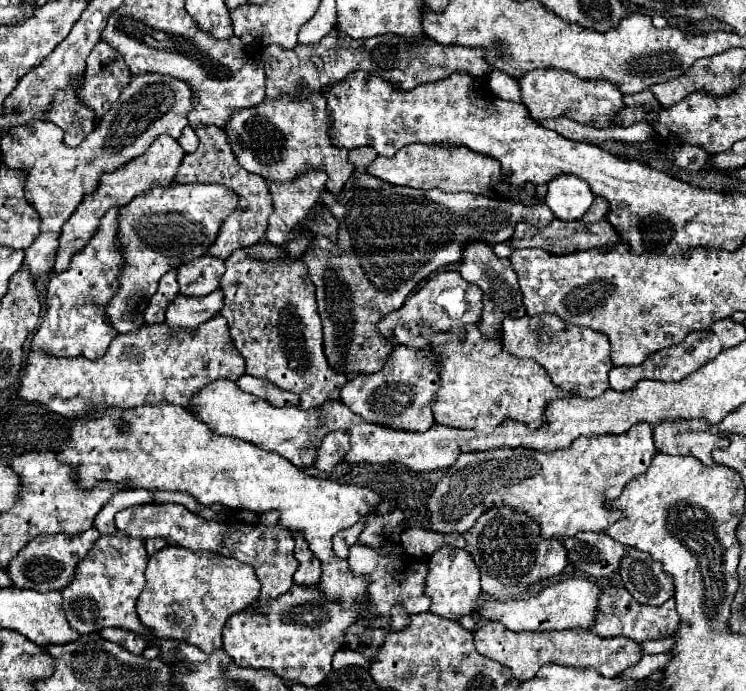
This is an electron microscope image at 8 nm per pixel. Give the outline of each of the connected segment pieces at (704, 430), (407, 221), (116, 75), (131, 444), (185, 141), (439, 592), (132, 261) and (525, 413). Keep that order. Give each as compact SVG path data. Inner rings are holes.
M667 420L655 424L655 446L661 454L695 456L705 466L715 466L713 450L725 450L729 440L719 436L705 420Z
M353 148L349 158L355 162L355 172L343 192L339 198L329 192L321 196L321 202L335 212L337 220L351 220L351 232L349 224L341 222L337 244L323 236L305 234L285 248L289 258L303 258L305 264L313 256L323 256L323 268L309 268L309 276L317 286L325 356L331 368L341 374L371 374L385 364L393 344L375 332L379 318L401 308L415 286L431 272L461 262L471 242L495 246L511 238L517 222L543 228L555 218L545 202L525 206L469 192L447 194L391 186L369 176L367 168L375 156L373 148Z
M99 40L87 58L85 80L77 90L77 96L95 112L99 122L129 82L131 72L123 56L119 56L119 52L115 52L115 48L111 48L105 40Z
M167 402L145 404L133 410L103 408L103 412L97 412L95 416L75 418L71 424L71 442L59 448L57 458L77 468L79 482L85 488L91 488L101 480L111 480L127 482L131 488L189 492L203 506L223 504L233 510L253 510L257 514L271 510L279 512L279 524L287 530L303 532L311 552L319 558L323 570L319 588L324 595L330 600L339 600L345 610L354 606L364 610L365 617L346 631L345 646L363 654L369 662L373 662L379 654L379 648L389 632L401 630L411 622L409 614L403 612L399 604L395 604L395 608L391 608L391 620L387 622L387 628L367 628L372 621L368 617L365 592L367 576L359 580L359 576L351 572L347 560L331 552L331 538L337 532L357 524L363 516L367 516L365 530L359 536L363 544L371 544L371 548L379 548L381 553L404 552L399 544L399 534L405 522L403 512L393 508L391 512L371 516L371 508L375 508L381 498L371 488L343 486L333 480L309 476L275 452L267 452L255 444L211 432L193 412Z
M185 128L183 134L181 134L181 138L179 138L179 142L181 142L181 146L183 146L183 150L187 154L195 152L195 148L199 146L199 140L197 140L197 134L195 134L193 128Z
M441 546L435 554L427 560L427 580L425 580L425 594L431 598L431 612L449 620L457 620L463 614L471 614L477 610L479 602L479 568L473 562L473 556L469 552L463 552L459 548Z
M179 184L171 188L153 188L147 194L137 196L133 202L123 206L119 214L119 242L125 252L125 268L119 276L121 290L111 298L107 304L107 316L111 326L117 332L131 332L143 326L143 312L147 306L133 306L133 304L145 304L157 290L157 282L163 274L169 270L179 268L181 264L195 260L207 252L207 248L213 246L217 238L217 230L221 228L223 220L231 216L239 206L239 196L235 196L233 190L221 186L221 184Z
M413 326L411 330L405 328L397 328L395 330L395 338L399 344L405 344L409 348L425 348L431 346L435 348L435 356L441 360L441 388L435 394L433 400L433 414L435 414L435 422L445 424L445 426L455 426L455 428L473 428L473 430L481 430L481 432L489 432L493 430L497 424L501 424L503 420L511 418L517 422L525 422L531 428L539 428L545 420L545 406L547 402L555 400L555 398L563 398L563 396L571 396L571 388L569 386L555 386L551 382L551 378L547 376L545 368L539 366L535 360L519 360L515 356L509 356L507 352L503 352L501 340L499 338L487 338L483 336L477 326L469 326L467 328L467 336L463 340L459 340L459 336L453 334L433 334L431 338L421 338L419 336L419 328Z

